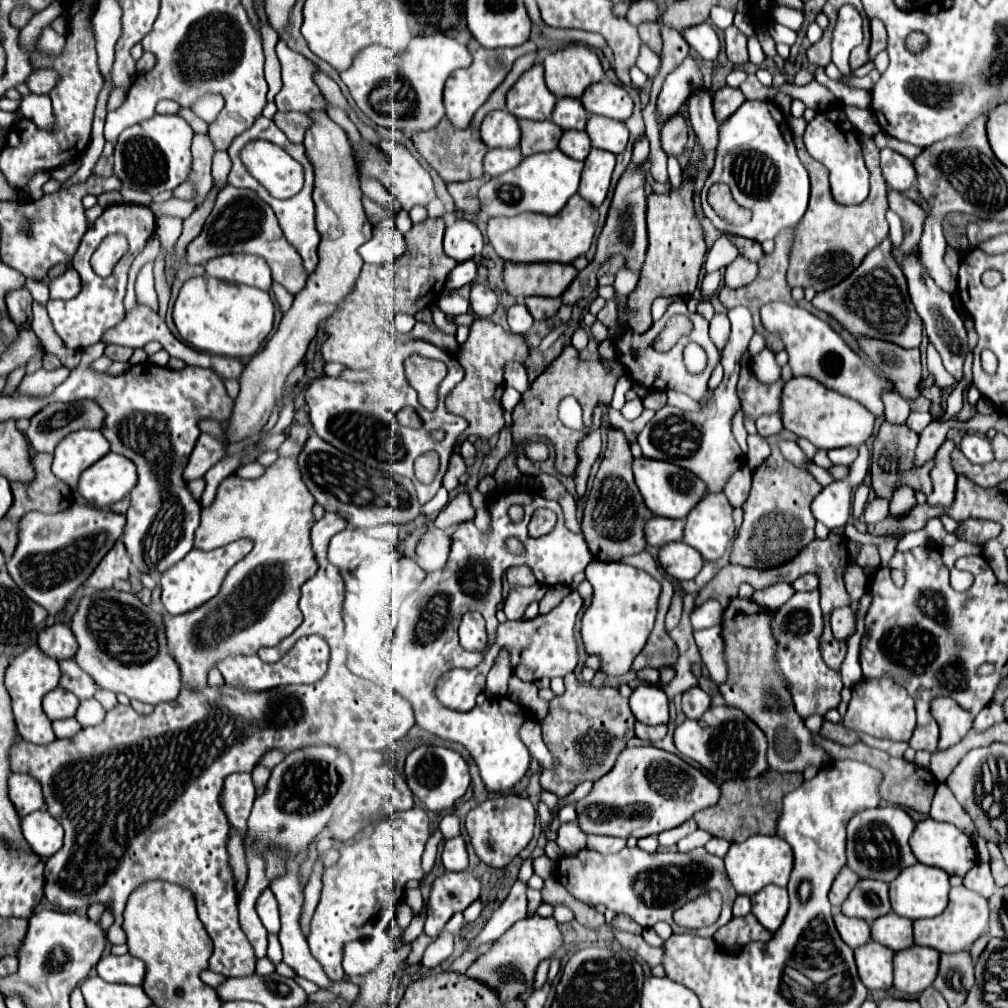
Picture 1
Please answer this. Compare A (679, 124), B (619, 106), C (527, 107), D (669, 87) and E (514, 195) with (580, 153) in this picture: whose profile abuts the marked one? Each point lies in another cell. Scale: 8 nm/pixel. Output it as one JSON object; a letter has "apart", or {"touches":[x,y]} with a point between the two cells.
{"A":"apart","B":"apart","C":"apart","D":"apart","E":{"touches":[569,156]}}

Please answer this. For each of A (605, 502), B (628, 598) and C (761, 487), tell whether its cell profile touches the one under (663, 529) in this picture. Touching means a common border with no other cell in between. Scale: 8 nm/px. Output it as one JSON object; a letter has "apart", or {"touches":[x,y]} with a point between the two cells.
{"A":{"touches":[643,530]},"B":"apart","C":"apart"}

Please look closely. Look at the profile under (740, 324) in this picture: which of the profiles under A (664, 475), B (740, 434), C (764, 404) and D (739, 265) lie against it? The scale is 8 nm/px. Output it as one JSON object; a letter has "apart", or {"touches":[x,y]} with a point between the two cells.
{"A":{"touches":[682,468]},"B":{"touches":[733,434]},"C":{"touches":[736,385]},"D":"apart"}

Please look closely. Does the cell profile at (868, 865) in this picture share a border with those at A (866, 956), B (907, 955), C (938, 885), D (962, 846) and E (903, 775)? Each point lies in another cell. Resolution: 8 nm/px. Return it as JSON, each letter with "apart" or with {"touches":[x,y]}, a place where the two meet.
{"A":"apart","B":"apart","C":{"touches":[902,871]},"D":{"touches":[910,845]},"E":{"touches":[895,804]}}

